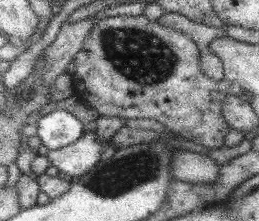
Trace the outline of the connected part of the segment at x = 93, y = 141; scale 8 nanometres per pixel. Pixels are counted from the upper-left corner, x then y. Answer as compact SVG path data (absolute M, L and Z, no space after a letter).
M90 131L72 144L56 150L48 149L45 157L58 171L71 177L80 177L100 161L100 153L106 146L104 141L96 137L94 131Z

